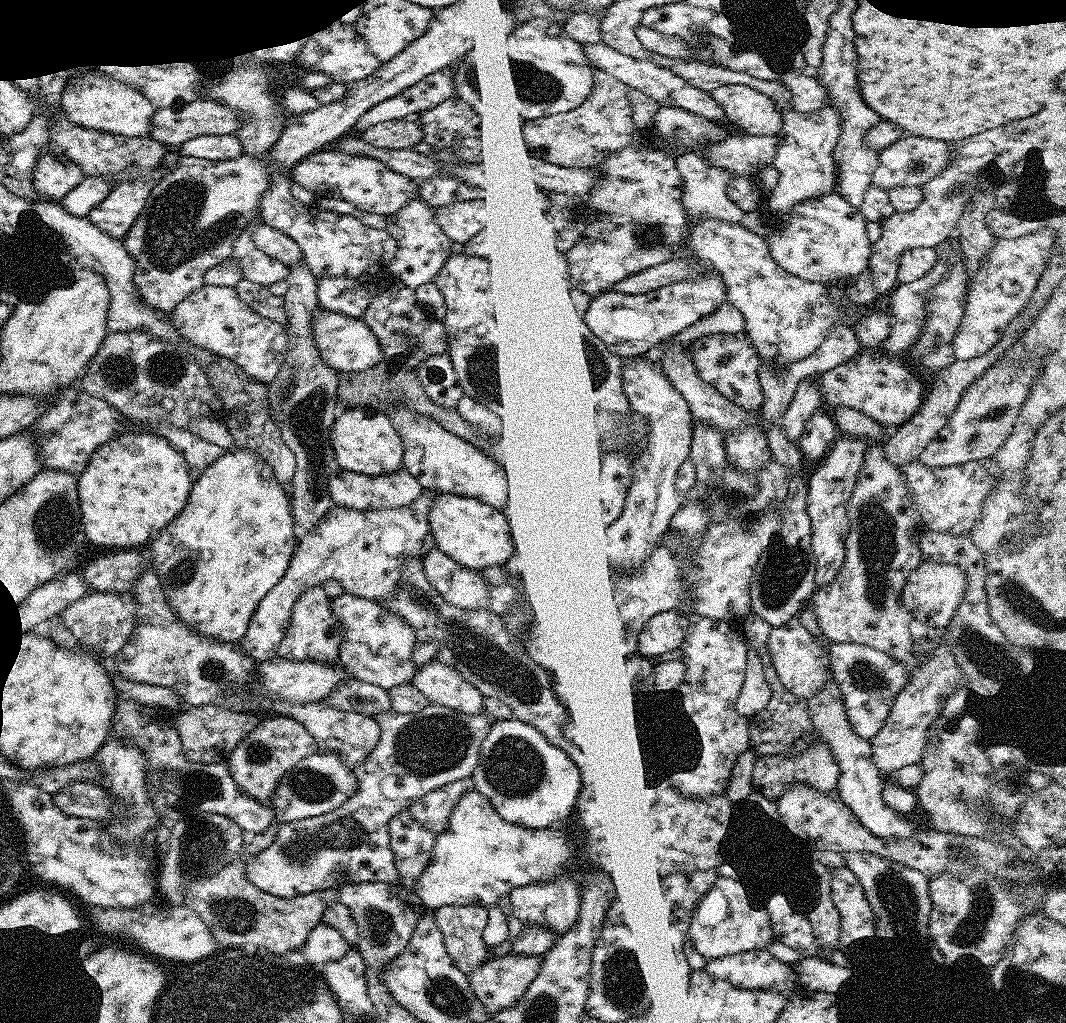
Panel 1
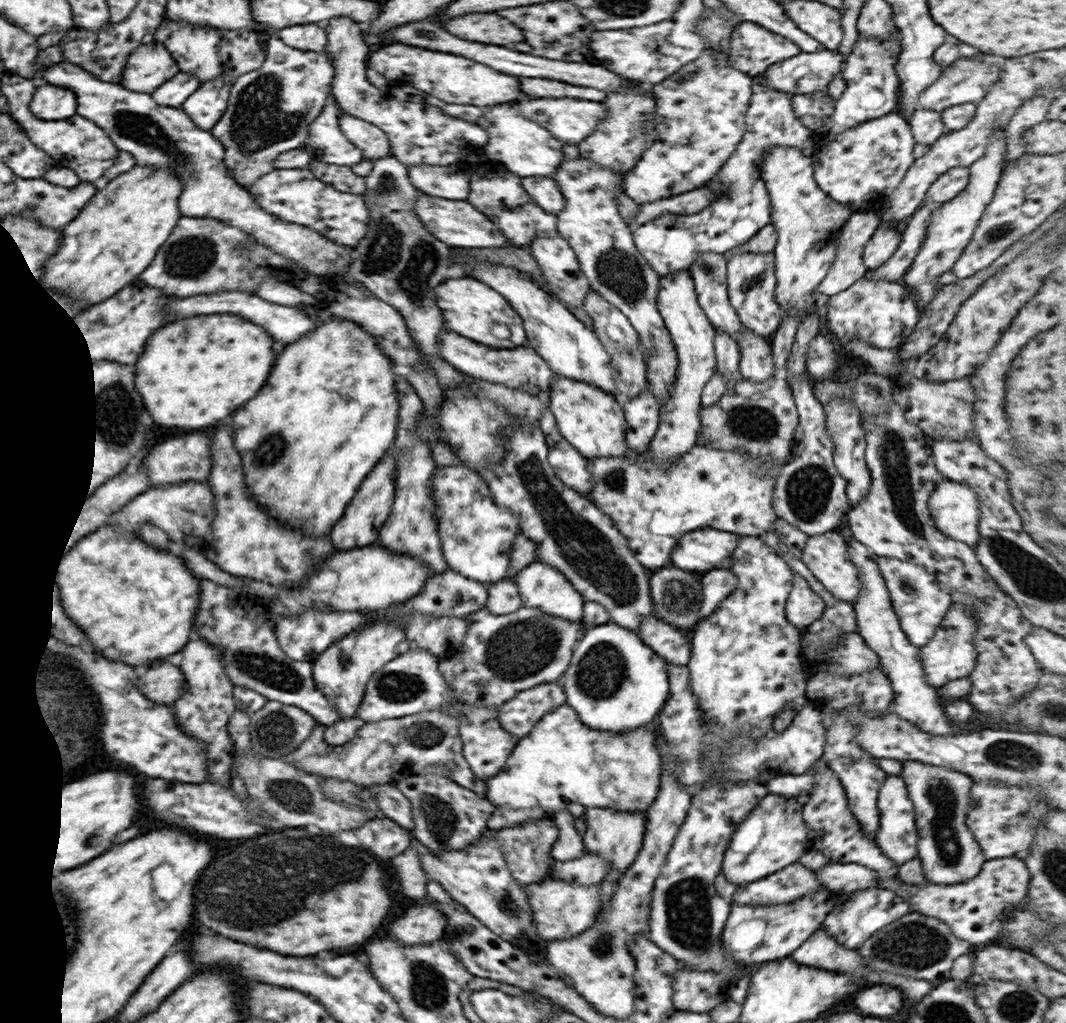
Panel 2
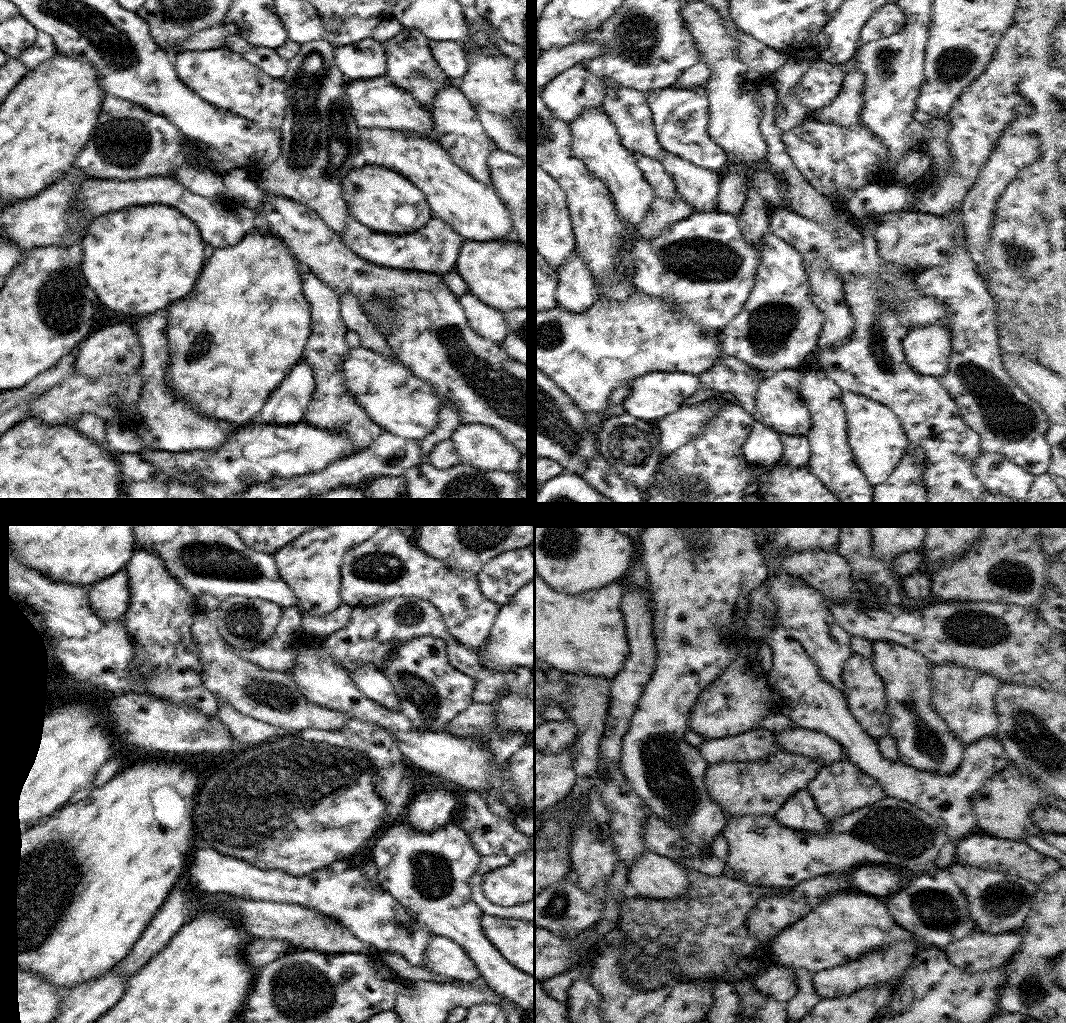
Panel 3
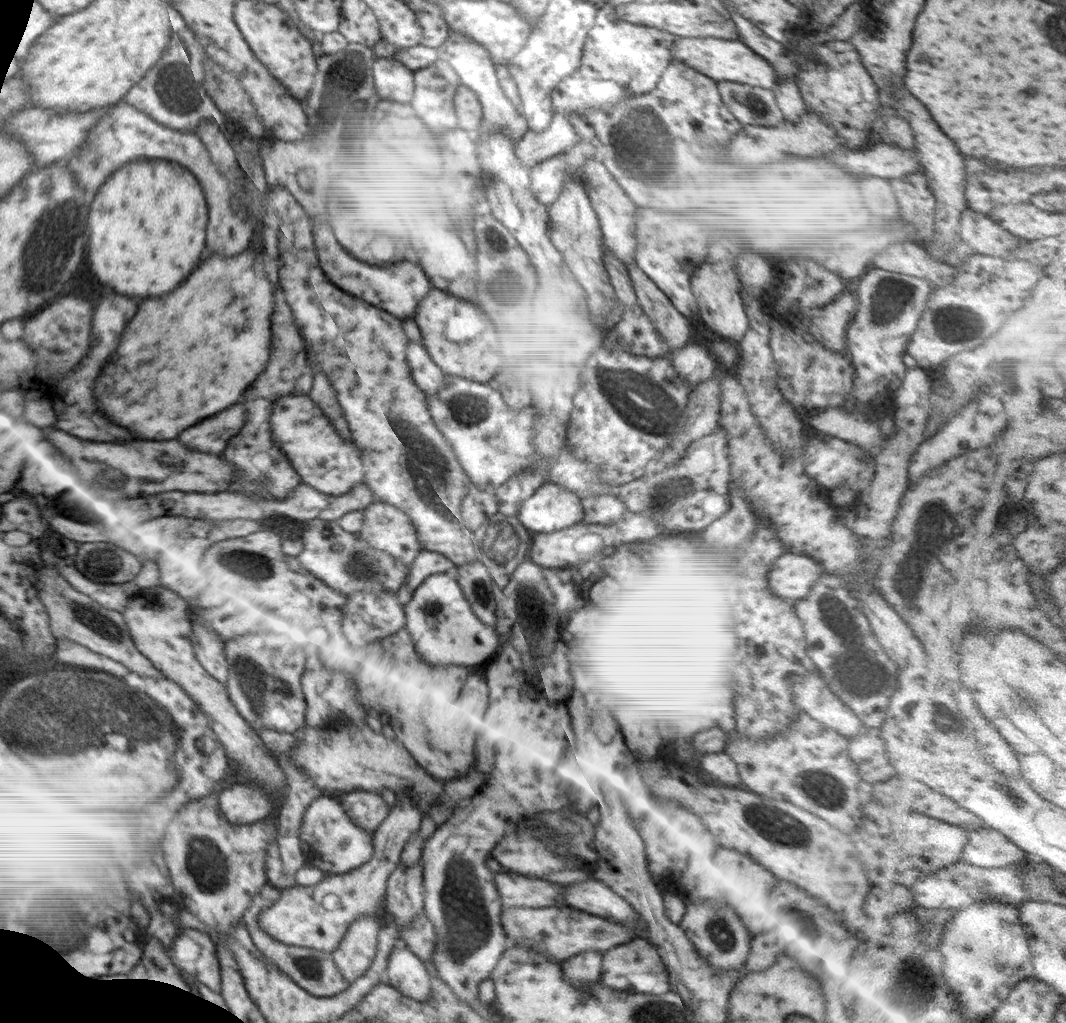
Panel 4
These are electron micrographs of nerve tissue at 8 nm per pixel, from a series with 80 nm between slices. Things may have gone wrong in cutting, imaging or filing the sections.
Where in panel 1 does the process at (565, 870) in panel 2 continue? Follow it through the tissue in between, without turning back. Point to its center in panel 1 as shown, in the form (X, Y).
(536, 939)

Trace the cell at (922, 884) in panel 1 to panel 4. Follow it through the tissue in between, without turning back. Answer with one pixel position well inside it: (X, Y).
(720, 937)

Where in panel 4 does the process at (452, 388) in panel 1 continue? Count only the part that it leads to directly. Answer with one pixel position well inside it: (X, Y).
(462, 170)

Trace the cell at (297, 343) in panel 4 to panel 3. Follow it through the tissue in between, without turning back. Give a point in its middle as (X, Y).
(332, 408)

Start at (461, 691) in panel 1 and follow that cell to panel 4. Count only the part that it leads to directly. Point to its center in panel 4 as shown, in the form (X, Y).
(388, 530)

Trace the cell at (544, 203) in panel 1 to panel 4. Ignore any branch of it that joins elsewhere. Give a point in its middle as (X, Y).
(494, 24)

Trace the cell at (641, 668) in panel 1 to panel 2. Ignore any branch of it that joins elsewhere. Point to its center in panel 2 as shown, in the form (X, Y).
(677, 595)

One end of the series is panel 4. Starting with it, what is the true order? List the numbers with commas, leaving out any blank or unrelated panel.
4, 3, 2, 1

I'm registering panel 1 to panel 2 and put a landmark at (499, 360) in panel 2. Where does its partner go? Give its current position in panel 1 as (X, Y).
(375, 490)

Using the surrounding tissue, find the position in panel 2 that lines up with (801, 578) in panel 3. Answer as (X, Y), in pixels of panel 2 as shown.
(843, 709)

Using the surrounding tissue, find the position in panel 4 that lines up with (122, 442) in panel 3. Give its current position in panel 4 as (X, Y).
(41, 417)

